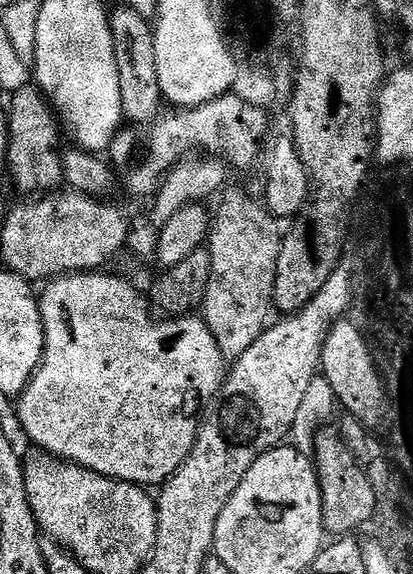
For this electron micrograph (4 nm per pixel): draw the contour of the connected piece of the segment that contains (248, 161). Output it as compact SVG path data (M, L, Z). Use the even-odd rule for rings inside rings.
M233 93L223 95L206 105L181 108L163 112L149 124L130 125L121 131L132 135L132 151L116 151L111 144L108 150L113 166L122 171L123 184L131 191L138 187L135 198L144 199L144 191L156 191L163 177L180 160L193 154L194 149L204 149L206 153L222 156L231 166L242 169L254 166L260 157L260 139L268 131L267 112L250 105Z

